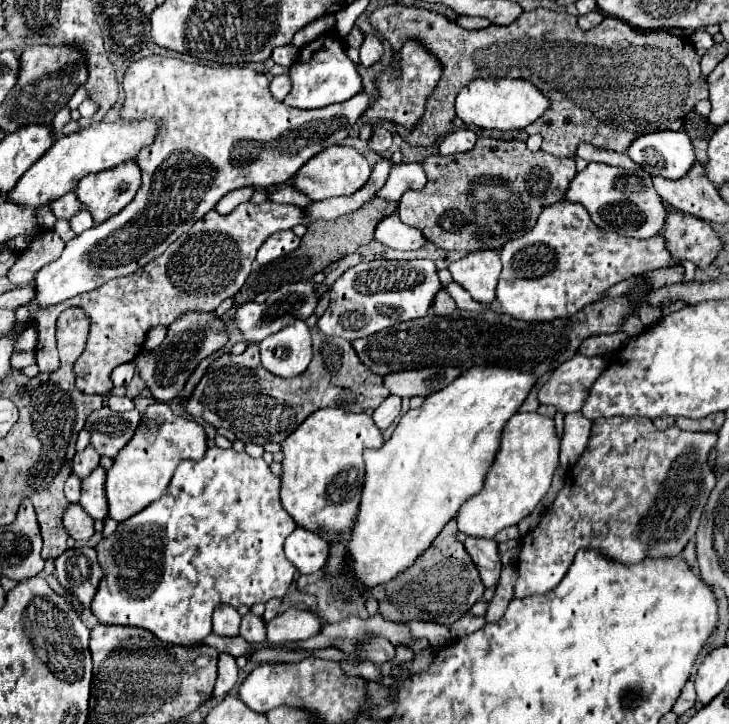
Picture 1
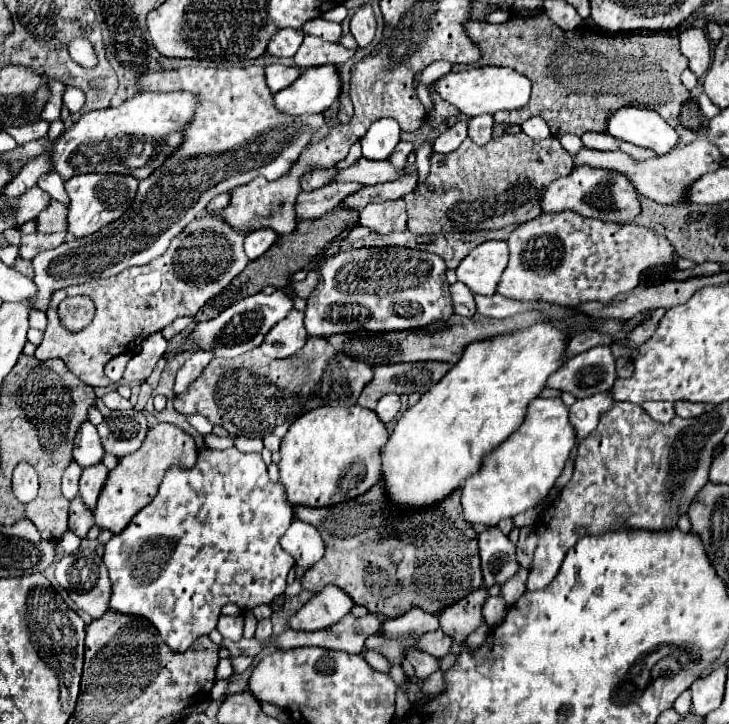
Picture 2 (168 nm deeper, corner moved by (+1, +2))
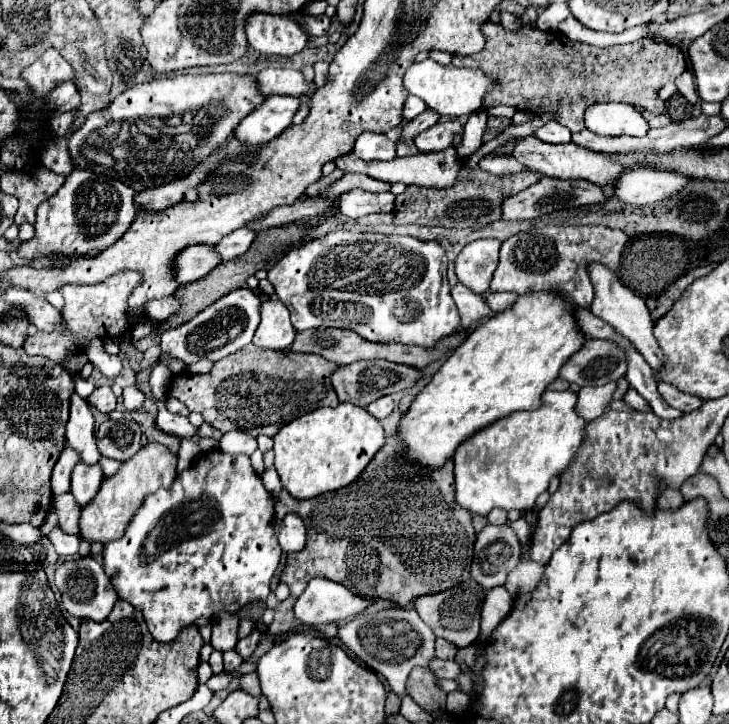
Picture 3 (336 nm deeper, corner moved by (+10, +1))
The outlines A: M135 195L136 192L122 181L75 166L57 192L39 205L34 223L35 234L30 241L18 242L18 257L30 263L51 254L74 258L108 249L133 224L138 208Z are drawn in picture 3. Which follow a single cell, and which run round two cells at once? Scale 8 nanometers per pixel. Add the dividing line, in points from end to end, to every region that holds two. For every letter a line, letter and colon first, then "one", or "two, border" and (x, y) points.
A: one

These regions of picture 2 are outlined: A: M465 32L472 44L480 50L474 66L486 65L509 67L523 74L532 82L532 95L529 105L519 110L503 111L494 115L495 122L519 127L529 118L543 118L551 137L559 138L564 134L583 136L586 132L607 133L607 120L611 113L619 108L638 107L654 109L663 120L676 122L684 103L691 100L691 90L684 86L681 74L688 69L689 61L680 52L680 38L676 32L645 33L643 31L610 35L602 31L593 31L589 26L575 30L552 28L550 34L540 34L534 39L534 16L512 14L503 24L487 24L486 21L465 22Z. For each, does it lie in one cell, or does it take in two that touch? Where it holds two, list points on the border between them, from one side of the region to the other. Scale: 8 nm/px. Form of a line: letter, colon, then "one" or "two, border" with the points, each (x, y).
A: one

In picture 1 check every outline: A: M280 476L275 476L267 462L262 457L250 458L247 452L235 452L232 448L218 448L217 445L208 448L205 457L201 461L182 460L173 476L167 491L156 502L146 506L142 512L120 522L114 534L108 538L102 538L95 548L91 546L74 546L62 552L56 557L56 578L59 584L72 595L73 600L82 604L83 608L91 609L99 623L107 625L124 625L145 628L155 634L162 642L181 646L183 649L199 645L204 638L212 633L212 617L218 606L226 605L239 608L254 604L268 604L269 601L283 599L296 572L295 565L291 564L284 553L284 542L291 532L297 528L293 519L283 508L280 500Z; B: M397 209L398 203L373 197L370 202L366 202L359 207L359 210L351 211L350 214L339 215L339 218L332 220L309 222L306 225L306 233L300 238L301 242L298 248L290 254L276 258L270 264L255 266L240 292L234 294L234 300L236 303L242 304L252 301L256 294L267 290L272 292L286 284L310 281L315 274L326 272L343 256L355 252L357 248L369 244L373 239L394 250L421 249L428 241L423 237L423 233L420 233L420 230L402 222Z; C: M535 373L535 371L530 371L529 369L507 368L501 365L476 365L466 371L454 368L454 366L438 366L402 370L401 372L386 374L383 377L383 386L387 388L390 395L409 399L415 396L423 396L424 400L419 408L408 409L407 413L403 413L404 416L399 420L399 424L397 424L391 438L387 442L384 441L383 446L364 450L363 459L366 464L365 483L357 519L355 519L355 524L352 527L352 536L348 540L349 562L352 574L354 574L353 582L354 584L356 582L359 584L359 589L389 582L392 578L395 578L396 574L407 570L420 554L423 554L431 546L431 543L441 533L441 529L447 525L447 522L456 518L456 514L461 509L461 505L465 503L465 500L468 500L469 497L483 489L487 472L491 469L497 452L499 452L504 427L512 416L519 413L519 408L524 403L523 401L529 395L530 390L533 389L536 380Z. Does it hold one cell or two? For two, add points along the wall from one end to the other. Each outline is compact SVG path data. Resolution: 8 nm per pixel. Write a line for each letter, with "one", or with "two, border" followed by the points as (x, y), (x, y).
A: two, border (94, 548), (98, 563), (102, 569), (102, 578), (92, 597), (90, 606)
B: two, border (396, 211), (386, 214), (377, 223), (374, 228), (374, 238)
C: two, border (462, 371), (453, 381), (437, 391), (429, 393), (424, 398)

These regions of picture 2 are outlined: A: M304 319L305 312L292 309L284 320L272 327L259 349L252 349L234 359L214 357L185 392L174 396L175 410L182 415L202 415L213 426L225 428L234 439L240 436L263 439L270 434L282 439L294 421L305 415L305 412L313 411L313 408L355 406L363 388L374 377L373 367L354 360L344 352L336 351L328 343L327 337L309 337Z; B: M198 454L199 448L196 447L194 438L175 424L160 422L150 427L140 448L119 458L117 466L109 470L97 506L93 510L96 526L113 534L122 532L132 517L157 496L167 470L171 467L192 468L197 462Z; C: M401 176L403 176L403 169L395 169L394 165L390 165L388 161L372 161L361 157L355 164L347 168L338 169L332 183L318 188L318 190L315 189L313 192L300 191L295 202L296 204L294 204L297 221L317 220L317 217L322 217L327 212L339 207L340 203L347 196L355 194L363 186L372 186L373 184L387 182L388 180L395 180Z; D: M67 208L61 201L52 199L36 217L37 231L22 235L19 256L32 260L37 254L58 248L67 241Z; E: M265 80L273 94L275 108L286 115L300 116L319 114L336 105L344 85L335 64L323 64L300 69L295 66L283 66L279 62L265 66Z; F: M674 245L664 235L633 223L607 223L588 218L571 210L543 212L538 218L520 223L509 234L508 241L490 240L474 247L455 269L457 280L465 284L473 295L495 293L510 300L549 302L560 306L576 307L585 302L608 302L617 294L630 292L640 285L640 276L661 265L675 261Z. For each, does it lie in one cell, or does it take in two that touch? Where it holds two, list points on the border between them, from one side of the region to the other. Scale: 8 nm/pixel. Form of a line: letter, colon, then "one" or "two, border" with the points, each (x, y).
A: two, border (309, 337), (300, 349), (284, 358), (271, 358), (260, 348)
B: one
C: two, border (333, 181), (346, 180), (363, 185)
D: two, border (37, 231), (42, 233), (66, 231)
E: two, border (301, 69), (293, 81), (273, 95)
F: two, border (507, 241), (508, 260), (496, 284), (496, 292)

